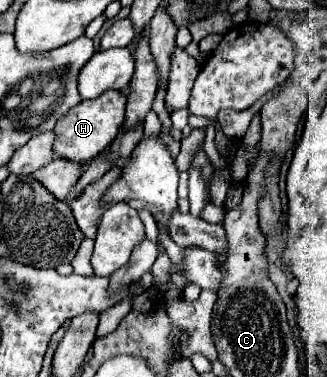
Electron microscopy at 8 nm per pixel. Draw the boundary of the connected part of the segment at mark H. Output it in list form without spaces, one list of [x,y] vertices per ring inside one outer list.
[[[106,90],[94,100],[82,100],[78,106],[68,110],[68,114],[64,114],[56,122],[54,154],[78,164],[92,162],[116,138],[116,132],[120,130],[120,124],[124,122],[124,112],[126,112],[126,96],[118,90]]]

